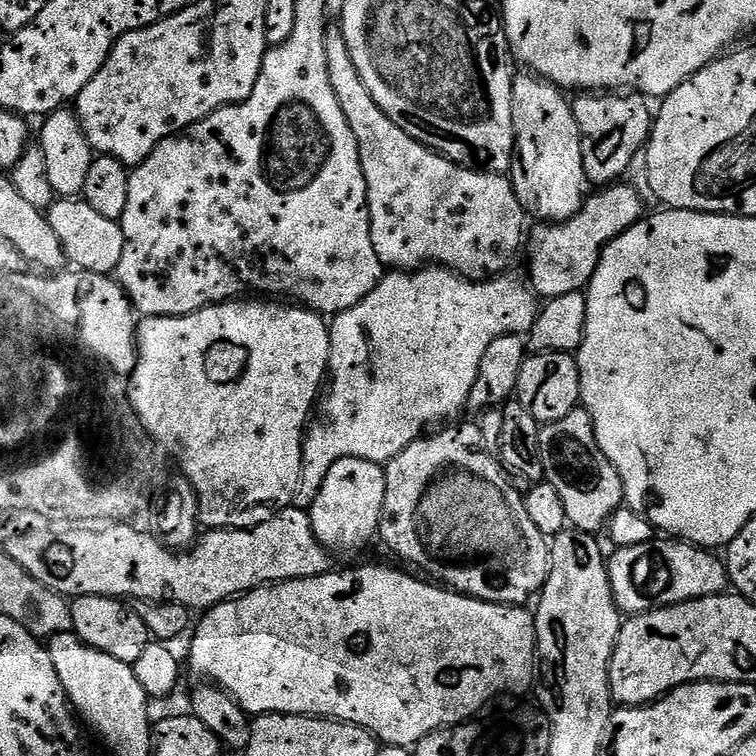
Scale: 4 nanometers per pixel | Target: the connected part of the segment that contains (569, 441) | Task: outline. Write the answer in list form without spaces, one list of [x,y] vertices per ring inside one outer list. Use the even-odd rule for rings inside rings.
[[[578,406],[566,418],[543,425],[540,449],[544,480],[558,490],[562,506],[566,506],[568,524],[577,532],[600,534],[616,511],[625,503],[624,487],[618,470],[602,454],[596,437],[596,424],[583,406]]]

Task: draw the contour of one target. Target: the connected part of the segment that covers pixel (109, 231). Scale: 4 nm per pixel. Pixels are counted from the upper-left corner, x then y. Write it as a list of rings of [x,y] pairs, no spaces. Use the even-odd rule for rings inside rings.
[[[60,198],[55,202],[57,204],[47,209],[46,215],[58,242],[62,242],[65,257],[85,272],[97,272],[103,276],[115,273],[126,247],[124,229],[119,223],[102,218],[102,214],[97,214],[82,198]]]

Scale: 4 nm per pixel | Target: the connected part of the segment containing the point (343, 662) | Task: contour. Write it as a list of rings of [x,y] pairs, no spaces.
[[[368,564],[365,568],[348,568],[344,573],[340,573],[339,570],[333,570],[327,572],[324,576],[302,578],[301,580],[285,580],[279,584],[270,584],[263,588],[256,588],[252,592],[246,592],[243,596],[237,596],[231,600],[224,600],[221,604],[216,604],[213,608],[207,609],[207,611],[201,615],[204,617],[201,618],[200,625],[196,628],[196,637],[192,640],[192,649],[188,652],[188,660],[186,656],[187,667],[189,664],[189,666],[192,667],[194,675],[204,675],[200,677],[203,677],[205,681],[215,684],[216,687],[229,692],[230,695],[243,706],[249,717],[255,718],[258,716],[266,716],[270,712],[281,712],[282,714],[290,714],[291,716],[318,716],[326,720],[341,720],[347,724],[364,728],[367,732],[372,733],[381,745],[387,746],[393,744],[394,746],[402,746],[403,748],[412,748],[419,740],[426,738],[426,734],[430,734],[434,730],[446,728],[454,724],[463,724],[473,719],[477,714],[483,713],[480,711],[483,710],[484,703],[486,703],[491,696],[496,696],[499,692],[520,692],[528,683],[530,683],[529,685],[533,683],[534,665],[538,660],[536,655],[536,618],[527,607],[513,606],[511,604],[491,604],[489,600],[477,600],[455,590],[449,590],[447,587],[437,586],[435,583],[429,582],[419,575],[416,576],[407,576],[406,573],[399,572],[396,568],[383,568],[380,564]]]

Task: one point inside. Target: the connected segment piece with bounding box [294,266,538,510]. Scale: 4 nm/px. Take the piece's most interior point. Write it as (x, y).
(408, 355)

